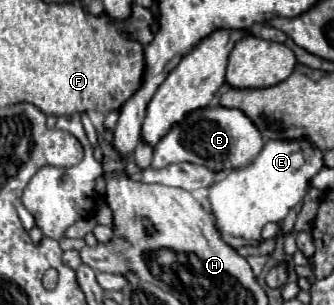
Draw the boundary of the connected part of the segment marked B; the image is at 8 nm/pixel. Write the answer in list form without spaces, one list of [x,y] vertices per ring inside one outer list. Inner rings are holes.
[[[206,107],[196,113],[190,113],[184,121],[176,123],[154,147],[154,159],[152,159],[152,169],[160,169],[172,163],[194,163],[194,165],[204,165],[212,171],[224,171],[230,167],[244,167],[262,151],[262,141],[260,131],[256,125],[238,109],[230,107]]]

